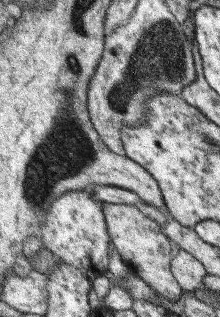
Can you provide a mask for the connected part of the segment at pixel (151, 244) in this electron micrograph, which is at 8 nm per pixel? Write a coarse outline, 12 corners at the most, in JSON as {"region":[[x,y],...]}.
{"region":[[103,204],[116,250],[162,298],[182,289],[173,241],[136,204]]}

